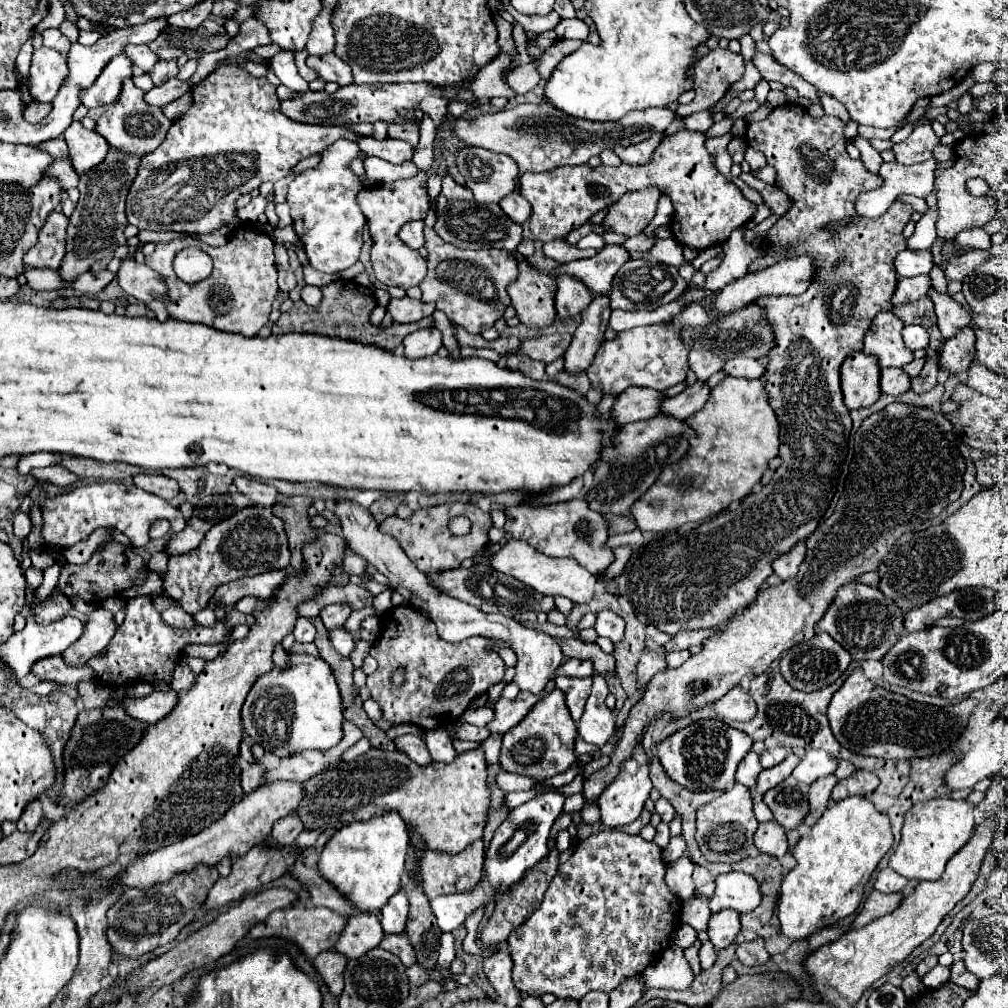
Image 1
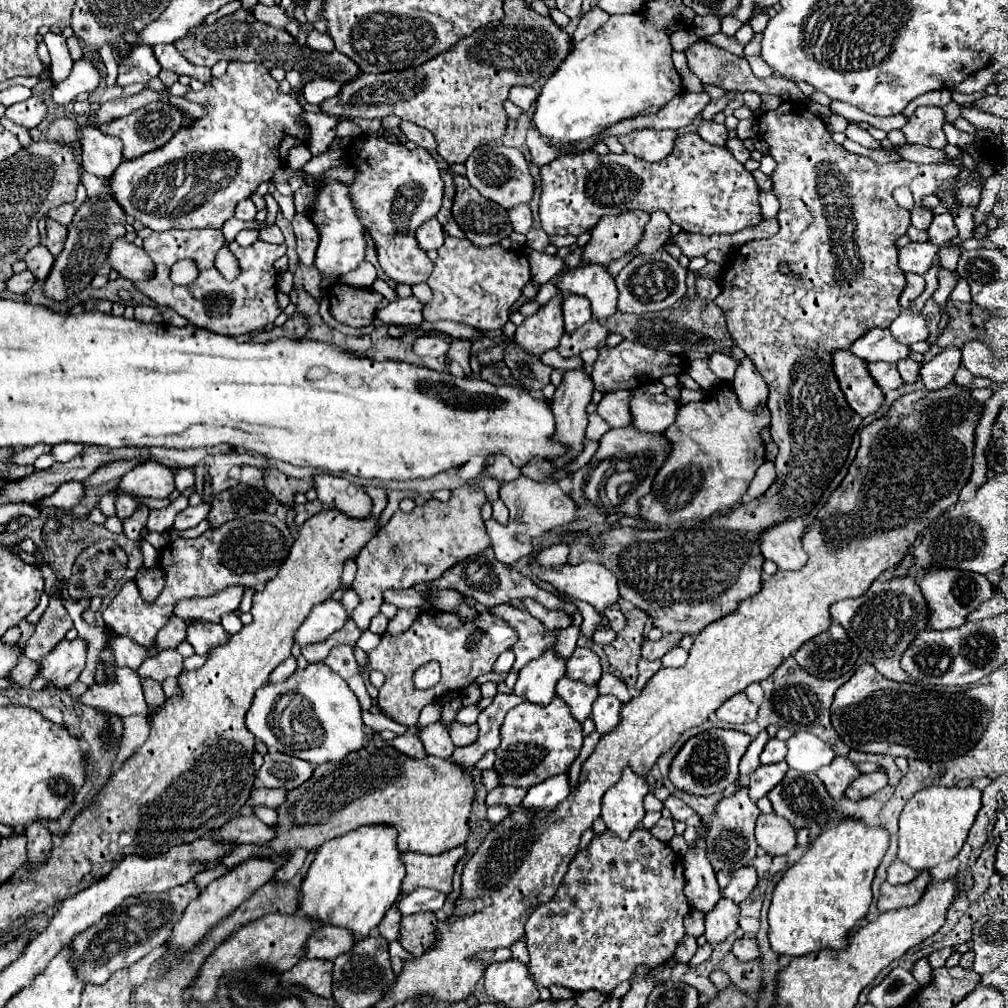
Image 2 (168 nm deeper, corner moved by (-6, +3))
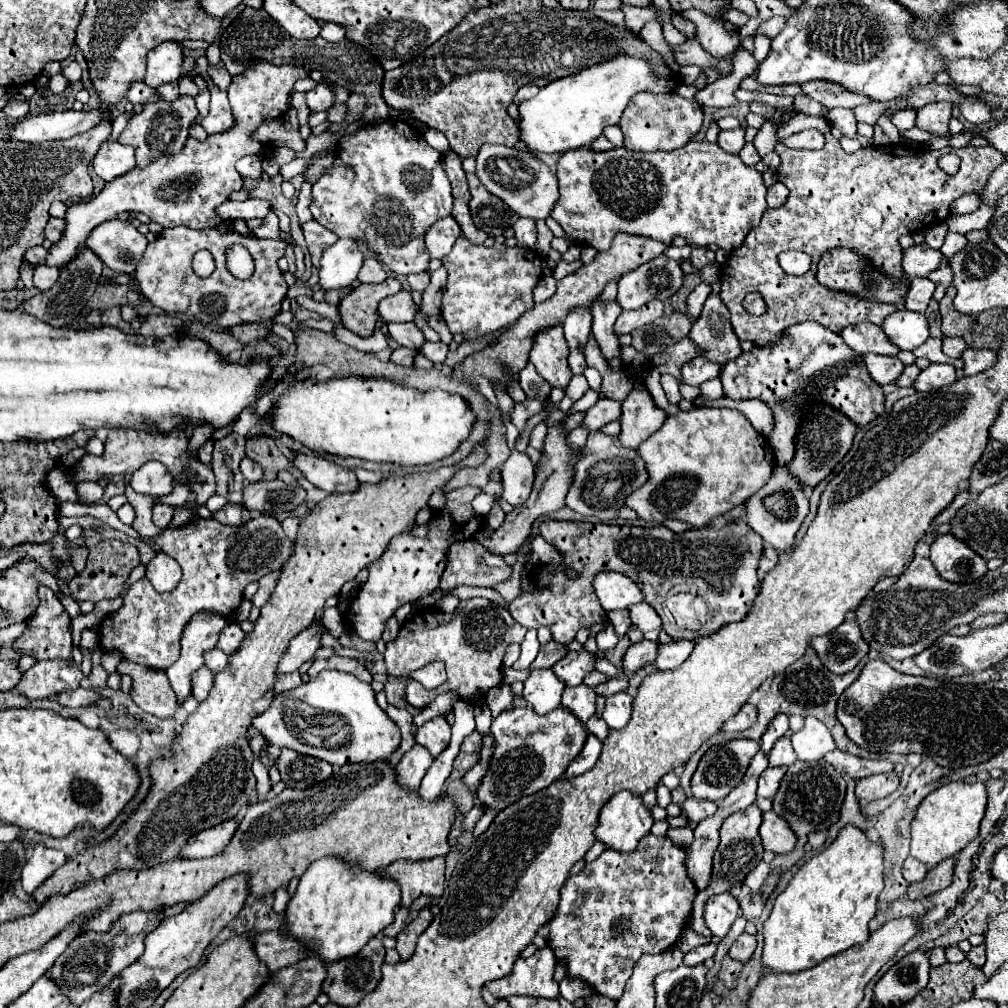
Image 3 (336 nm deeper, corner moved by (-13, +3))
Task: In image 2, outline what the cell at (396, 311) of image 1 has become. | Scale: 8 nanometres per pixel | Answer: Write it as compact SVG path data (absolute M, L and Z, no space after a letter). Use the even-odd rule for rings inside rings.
M415 296L403 300L397 298L389 306L377 310L377 318L385 324L421 324L423 322L421 308L423 304Z

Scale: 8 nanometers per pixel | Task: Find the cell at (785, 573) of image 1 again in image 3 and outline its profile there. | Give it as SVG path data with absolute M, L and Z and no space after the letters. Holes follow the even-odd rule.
M788 466L776 468L770 480L746 500L746 522L756 534L762 536L766 544L774 546L778 552L786 552L792 546L794 536L800 524L804 522L806 514L808 514L808 498L804 496L800 480L792 476Z

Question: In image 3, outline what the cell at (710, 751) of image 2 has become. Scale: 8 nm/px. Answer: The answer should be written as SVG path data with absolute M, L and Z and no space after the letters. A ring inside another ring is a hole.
M730 740L726 744L712 746L702 756L702 760L700 760L700 764L698 764L698 768L696 768L694 776L692 776L694 796L700 798L700 800L714 800L714 802L728 796L728 792L742 782L750 760L758 750L760 750L760 744L754 742L754 740Z

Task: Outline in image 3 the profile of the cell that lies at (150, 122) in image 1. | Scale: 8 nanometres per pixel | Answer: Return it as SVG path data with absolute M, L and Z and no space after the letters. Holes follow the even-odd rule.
M180 96L174 102L160 100L156 104L148 104L148 106L144 106L144 110L140 114L136 114L132 120L128 120L128 126L122 132L118 142L134 146L136 162L140 168L144 168L160 156L180 154L186 144L186 138L188 138L188 126L196 116L198 116L198 108L196 108L192 96Z

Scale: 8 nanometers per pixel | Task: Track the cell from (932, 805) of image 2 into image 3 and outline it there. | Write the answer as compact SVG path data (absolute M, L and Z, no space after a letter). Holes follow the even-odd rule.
M950 782L928 794L914 820L912 820L912 842L910 842L910 856L922 860L930 868L938 862L956 856L968 842L978 836L980 820L984 818L988 804L986 786L982 782L966 784L966 782Z

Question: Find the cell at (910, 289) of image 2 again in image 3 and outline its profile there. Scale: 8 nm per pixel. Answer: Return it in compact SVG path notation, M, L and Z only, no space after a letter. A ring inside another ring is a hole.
M910 278L908 294L904 298L904 308L914 312L924 312L932 298L934 284L928 278Z

